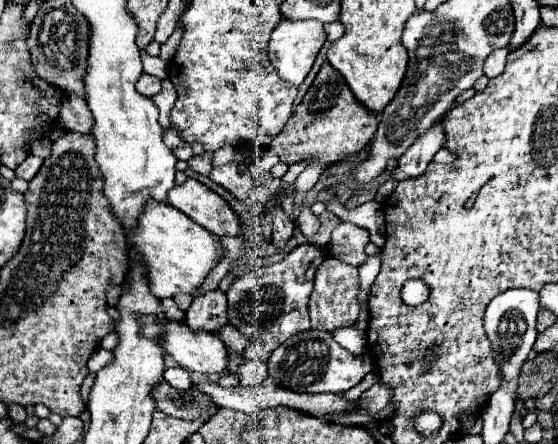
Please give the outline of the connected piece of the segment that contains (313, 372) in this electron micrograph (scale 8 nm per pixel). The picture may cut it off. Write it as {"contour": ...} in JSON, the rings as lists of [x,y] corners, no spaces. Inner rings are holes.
{"contour":[[[305,330],[291,336],[287,342],[277,346],[271,352],[267,362],[269,378],[273,378],[281,388],[291,392],[305,392],[305,394],[323,394],[323,392],[345,392],[361,382],[361,378],[371,372],[373,360],[363,356],[353,356],[345,348],[341,348],[333,334],[327,330]]]}

